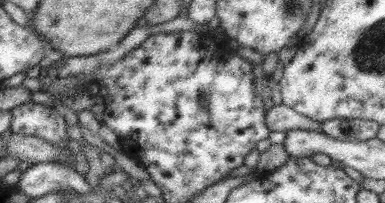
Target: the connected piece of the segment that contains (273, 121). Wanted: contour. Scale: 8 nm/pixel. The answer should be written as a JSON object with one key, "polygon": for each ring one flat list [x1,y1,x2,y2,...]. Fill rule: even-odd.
{"polygon":[[283,103,271,106,265,114,264,122,270,132,289,130,322,132,317,121,298,114]]}

